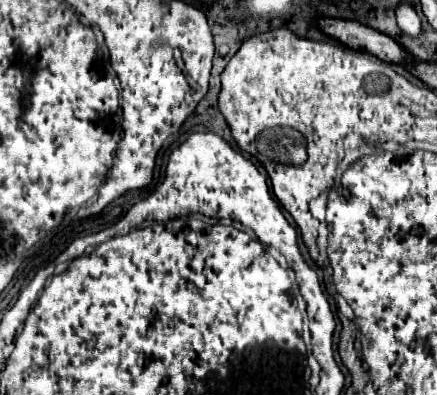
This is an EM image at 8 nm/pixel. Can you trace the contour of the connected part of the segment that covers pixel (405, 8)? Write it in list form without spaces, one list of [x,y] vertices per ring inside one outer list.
[[[400,3],[396,7],[396,19],[398,19],[398,27],[408,33],[408,35],[420,35],[420,17],[414,11],[414,7],[410,3]]]

